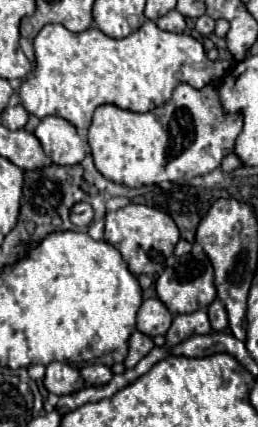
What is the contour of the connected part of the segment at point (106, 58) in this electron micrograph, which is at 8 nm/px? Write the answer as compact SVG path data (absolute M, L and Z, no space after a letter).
M145 21L123 39L111 39L97 27L71 33L63 25L45 25L33 39L33 49L33 75L19 85L21 105L41 119L49 115L63 117L77 129L91 125L93 111L99 105L113 103L127 111L145 113L169 101L177 83L185 81L201 89L211 79L223 78L236 65L233 60L209 61L197 39L163 31L153 21Z

